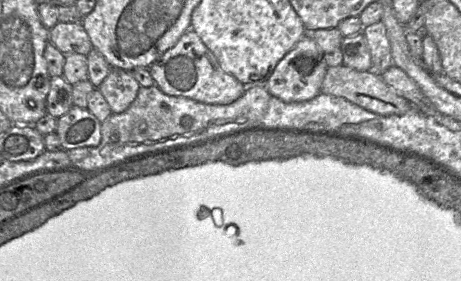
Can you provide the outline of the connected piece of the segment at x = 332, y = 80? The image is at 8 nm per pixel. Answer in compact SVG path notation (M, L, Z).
M344 64L327 68L322 82L321 92L343 97L379 115L404 114L413 107L405 97L399 95L388 86L381 75L372 70L358 71Z

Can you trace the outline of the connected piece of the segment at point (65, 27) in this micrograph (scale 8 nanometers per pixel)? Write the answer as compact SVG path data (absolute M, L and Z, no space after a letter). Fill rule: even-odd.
M58 22L49 31L49 41L64 55L77 53L87 56L93 47L82 23Z

